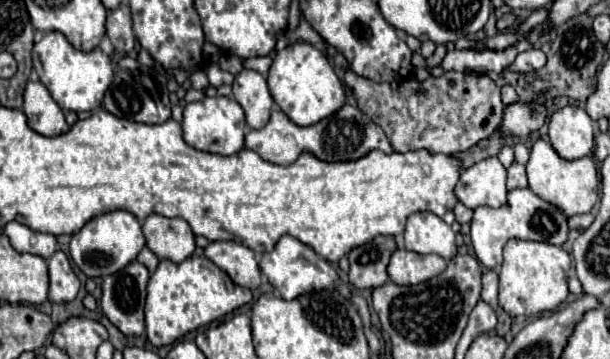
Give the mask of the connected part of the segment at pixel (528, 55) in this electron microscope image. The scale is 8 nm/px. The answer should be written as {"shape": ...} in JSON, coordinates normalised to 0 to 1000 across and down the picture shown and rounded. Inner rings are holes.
{"shape":[[[866,136],[846,159],[846,170],[833,187],[839,203],[875,203],[895,181],[895,153],[885,136]]]}

